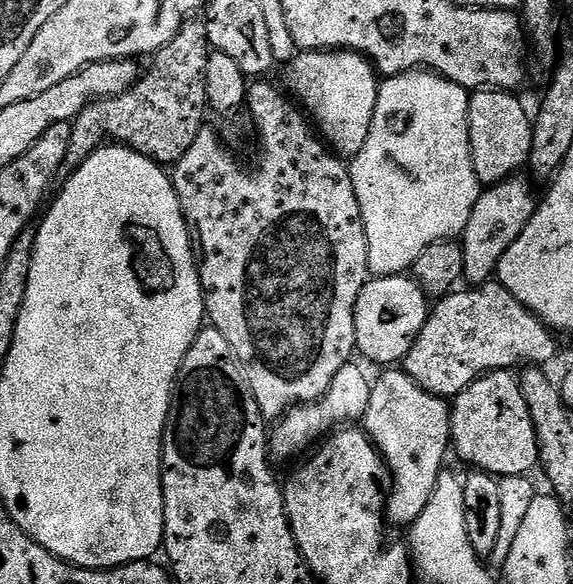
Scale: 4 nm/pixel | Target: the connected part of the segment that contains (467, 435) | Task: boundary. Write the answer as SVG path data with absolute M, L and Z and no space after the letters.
M510 371L487 373L453 398L450 405L450 440L453 452L458 452L460 460L467 461L475 470L493 473L498 479L524 477L539 468L538 444L532 417L528 415L528 405L524 403L524 393L520 391L518 378Z

